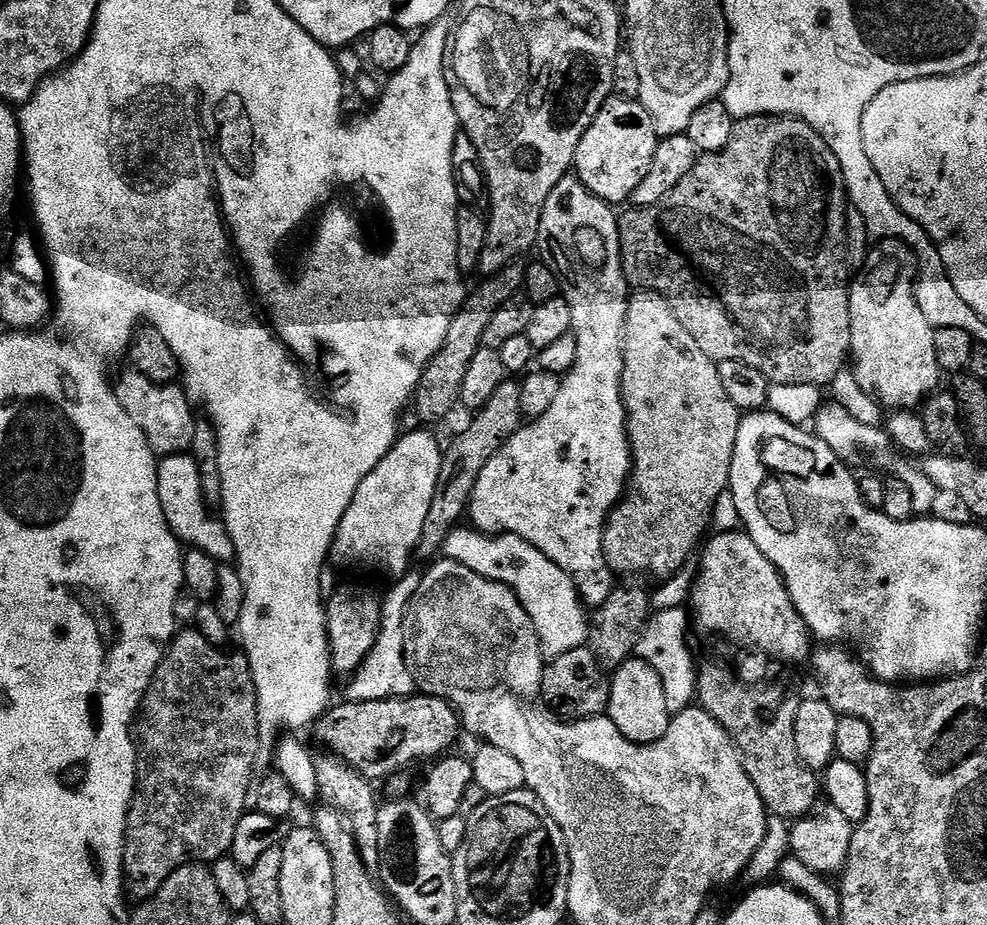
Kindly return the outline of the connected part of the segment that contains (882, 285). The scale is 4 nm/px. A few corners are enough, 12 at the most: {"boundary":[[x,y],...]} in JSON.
{"boundary":[[877,243],[848,290],[850,364],[882,409],[942,378],[918,265]]}

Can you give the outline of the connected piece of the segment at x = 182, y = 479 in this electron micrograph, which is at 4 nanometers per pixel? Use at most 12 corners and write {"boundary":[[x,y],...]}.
{"boundary":[[190,454],[159,461],[158,498],[181,545],[220,548],[228,525],[211,516]]}

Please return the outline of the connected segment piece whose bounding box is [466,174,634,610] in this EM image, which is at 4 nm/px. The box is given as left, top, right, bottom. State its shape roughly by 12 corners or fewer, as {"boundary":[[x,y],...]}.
{"boundary":[[575,174],[542,210],[578,358],[466,513],[595,610],[630,483],[620,221]]}

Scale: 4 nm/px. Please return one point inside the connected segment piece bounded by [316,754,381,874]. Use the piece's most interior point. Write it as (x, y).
(341, 787)

